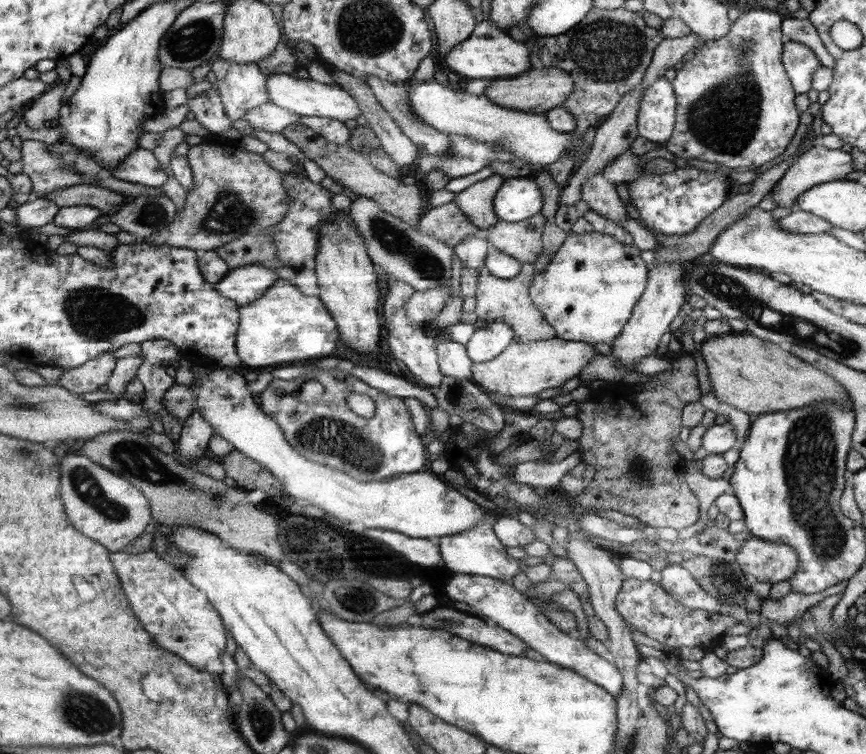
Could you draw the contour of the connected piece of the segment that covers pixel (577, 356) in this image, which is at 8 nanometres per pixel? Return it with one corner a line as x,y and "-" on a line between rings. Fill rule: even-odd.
560,337
532,342
513,342
502,354
485,363
474,363
472,381
485,392
502,396
532,396
547,388
556,388
578,377
596,356
590,343

